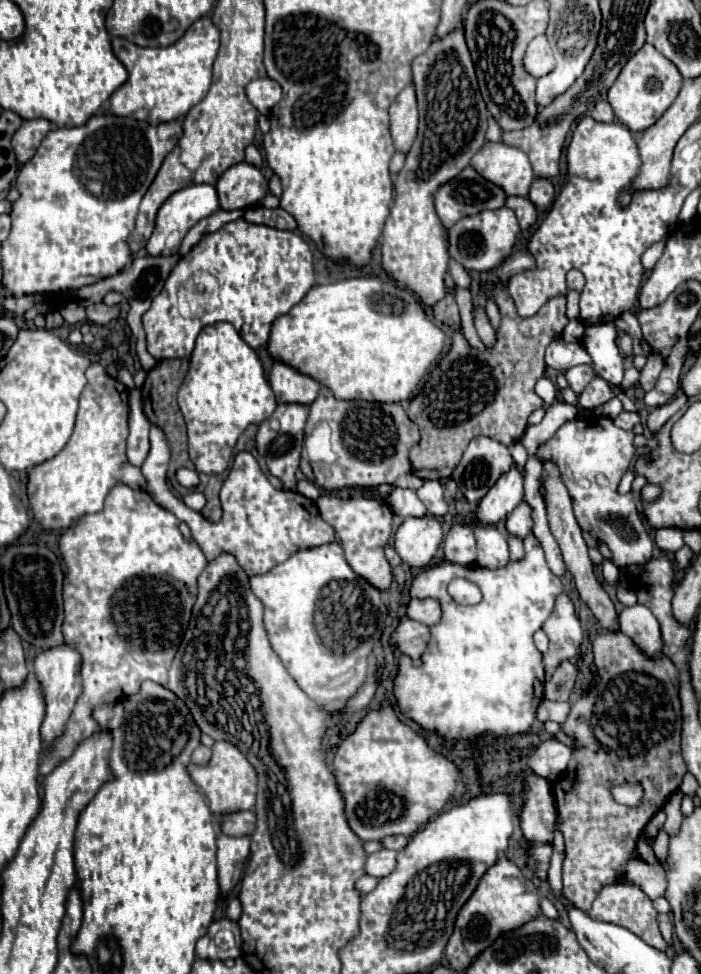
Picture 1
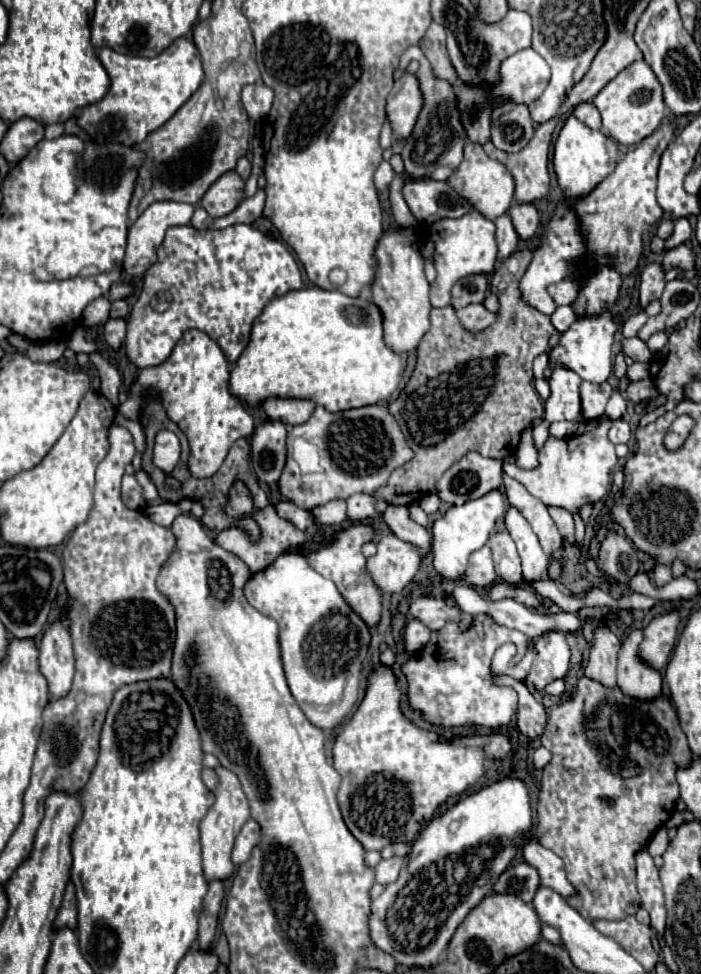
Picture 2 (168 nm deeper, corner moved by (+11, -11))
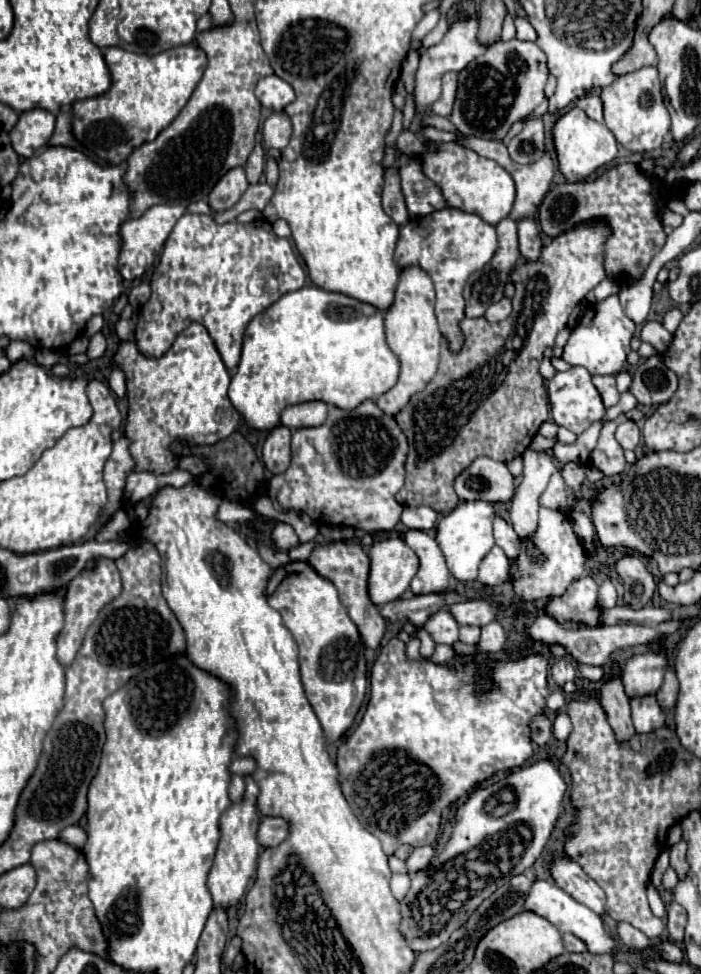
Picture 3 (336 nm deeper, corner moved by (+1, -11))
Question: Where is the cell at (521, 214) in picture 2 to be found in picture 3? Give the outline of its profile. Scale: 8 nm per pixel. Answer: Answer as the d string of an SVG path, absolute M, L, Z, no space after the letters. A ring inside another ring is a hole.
M522 219L518 223L518 245L520 245L520 255L526 261L534 261L542 253L540 229L532 219Z

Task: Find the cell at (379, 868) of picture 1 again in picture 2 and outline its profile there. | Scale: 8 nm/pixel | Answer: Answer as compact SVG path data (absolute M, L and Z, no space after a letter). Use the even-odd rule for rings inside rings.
M390 857L390 859L382 859L376 867L374 867L374 873L376 873L376 883L380 885L388 885L392 883L400 869L404 865L404 857Z

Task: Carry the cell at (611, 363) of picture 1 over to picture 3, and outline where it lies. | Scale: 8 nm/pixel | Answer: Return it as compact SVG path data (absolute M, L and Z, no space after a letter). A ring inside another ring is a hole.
M610 295L604 301L592 305L580 319L580 323L570 333L570 339L564 347L562 359L568 365L586 367L592 375L616 375L626 365L626 355L630 353L630 337L636 325L620 307L618 295Z

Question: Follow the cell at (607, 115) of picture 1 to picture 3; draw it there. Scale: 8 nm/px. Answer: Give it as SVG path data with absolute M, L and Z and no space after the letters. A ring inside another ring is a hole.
M586 95L586 97L578 99L576 107L580 107L590 119L594 119L598 123L604 123L604 119L602 119L602 101L600 101L598 95Z

